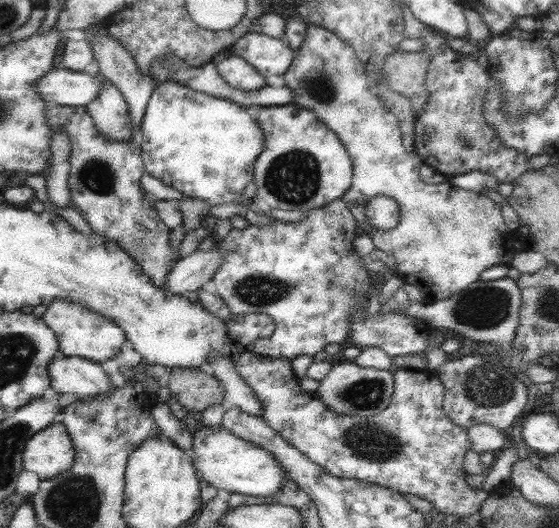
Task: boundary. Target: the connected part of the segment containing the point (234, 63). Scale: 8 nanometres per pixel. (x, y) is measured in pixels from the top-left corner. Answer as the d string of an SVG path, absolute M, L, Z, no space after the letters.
M226 57L220 63L216 63L218 75L234 89L238 91L256 91L264 87L264 77L246 61L238 57Z

